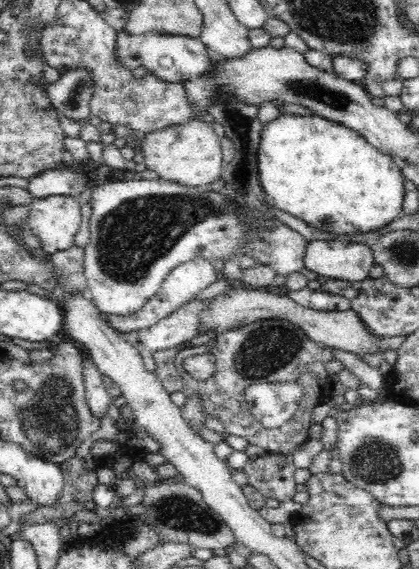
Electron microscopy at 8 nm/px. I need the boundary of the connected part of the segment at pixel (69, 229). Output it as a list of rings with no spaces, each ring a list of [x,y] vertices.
[[[52,195],[46,199],[33,199],[28,207],[30,208],[28,211],[30,229],[42,242],[46,253],[66,251],[74,246],[74,237],[82,223],[82,205],[77,196]]]

